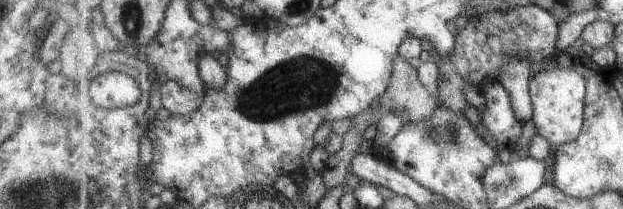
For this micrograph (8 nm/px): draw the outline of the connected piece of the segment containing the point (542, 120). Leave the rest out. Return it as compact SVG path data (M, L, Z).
M553 64L548 70L535 74L530 81L534 101L534 118L538 134L552 147L558 147L579 137L585 119L588 81L575 67L563 68Z

